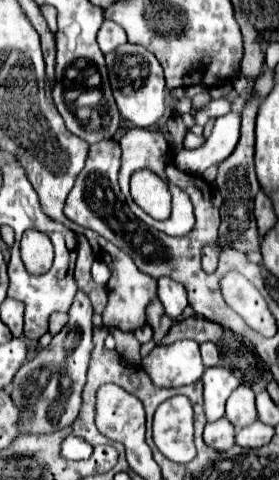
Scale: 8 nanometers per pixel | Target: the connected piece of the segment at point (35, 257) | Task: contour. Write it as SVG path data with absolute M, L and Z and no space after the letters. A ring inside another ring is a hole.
M35 228L27 229L20 241L22 262L30 274L44 274L50 270L54 259L51 240Z

